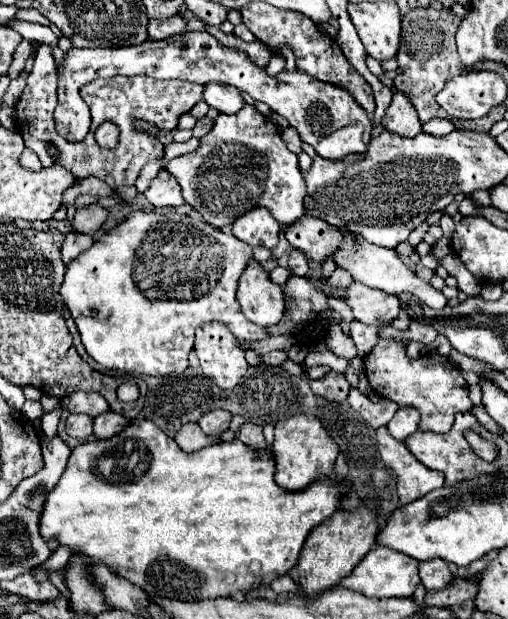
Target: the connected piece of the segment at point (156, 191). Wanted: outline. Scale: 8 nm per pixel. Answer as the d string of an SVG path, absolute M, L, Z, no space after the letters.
M161 170L157 174L157 178L151 182L149 190L145 192L147 200L155 206L155 208L165 208L165 206L183 206L185 200L181 196L181 188L175 180L175 176L171 176L167 170Z

